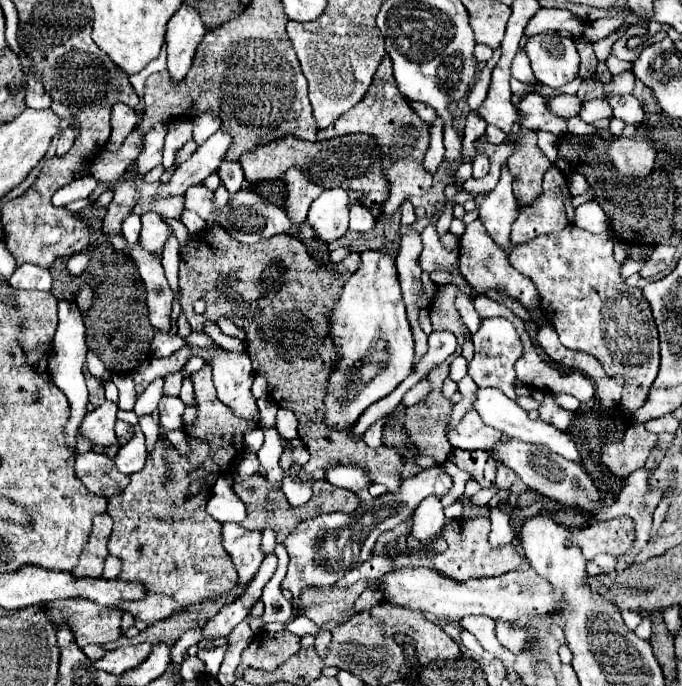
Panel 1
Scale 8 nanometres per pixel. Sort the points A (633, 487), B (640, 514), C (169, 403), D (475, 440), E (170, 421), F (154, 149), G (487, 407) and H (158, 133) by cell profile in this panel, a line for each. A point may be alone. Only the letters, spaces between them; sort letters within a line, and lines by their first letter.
A B
C E
D
F H
G

